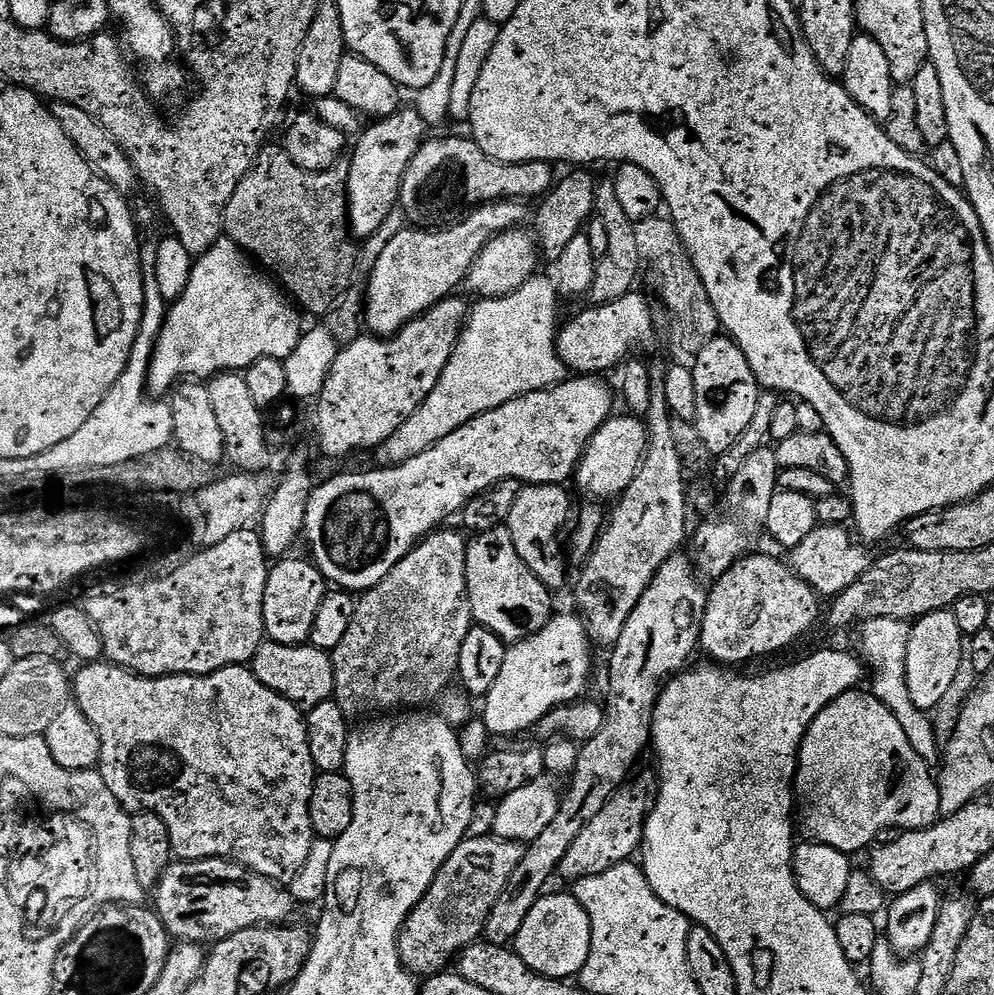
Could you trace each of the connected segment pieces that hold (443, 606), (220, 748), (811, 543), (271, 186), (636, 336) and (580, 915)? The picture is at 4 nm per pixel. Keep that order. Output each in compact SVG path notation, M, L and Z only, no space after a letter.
M436 530L424 537L412 551L407 552L390 570L386 578L372 589L365 591L356 601L354 622L346 630L346 638L332 649L335 701L342 706L344 715L367 717L375 708L384 710L416 710L439 701L447 688L457 679L458 658L466 634L473 628L472 611L466 586L466 550L468 540L465 533Z
M88 662L83 665L84 668L77 676L74 676L74 702L79 705L86 718L90 718L90 722L94 726L94 730L98 734L98 738L102 742L102 750L100 751L100 762L98 771L102 779L106 782L106 786L110 786L110 794L114 794L114 798L118 798L118 802L123 806L124 811L129 814L137 812L157 812L166 822L166 826L170 830L170 842L172 843L172 851L177 861L182 860L232 860L235 864L240 864L243 868L249 868L252 872L262 874L266 878L277 882L291 882L296 875L306 866L306 858L310 858L310 846L318 839L316 831L312 828L312 819L310 818L310 798L314 790L314 782L318 775L314 766L314 758L310 758L310 738L308 737L308 722L305 713L299 708L295 708L286 698L282 698L274 690L270 690L266 686L262 686L262 682L258 682L258 678L252 673L251 667L233 666L223 668L217 672L212 672L209 676L139 676L137 672L130 672L126 668L119 668L117 664L111 662Z
M820 524L811 530L796 548L791 549L790 567L792 571L798 573L821 597L839 596L841 592L854 586L854 582L858 582L860 575L872 565L873 557L868 556L867 550L864 549L867 547L857 542L853 533L851 531L848 533L848 530L847 527L838 524Z
M265 147L246 178L238 182L238 190L234 190L226 206L223 235L259 261L283 285L289 297L301 309L326 311L328 303L333 299L332 304L356 276L358 244L348 226L347 171L340 166L326 172L302 170L302 166L298 166L287 156L283 147Z
M640 290L627 292L622 298L606 304L588 306L568 325L556 333L556 356L564 367L576 374L604 374L611 368L619 369L633 355L635 348L648 344L656 336L656 316L652 304Z
M564 892L545 894L538 902L534 902L534 910L526 914L526 922L522 922L522 930L518 930L514 941L514 951L538 974L554 976L557 978L579 977L582 966L590 958L590 946L592 945L592 927L590 918L583 906L576 901L575 895Z

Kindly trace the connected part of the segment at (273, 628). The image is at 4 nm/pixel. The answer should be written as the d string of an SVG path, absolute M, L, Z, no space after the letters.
M280 558L269 567L266 590L262 598L265 637L279 644L294 646L312 639L314 617L326 591L326 579L311 559Z

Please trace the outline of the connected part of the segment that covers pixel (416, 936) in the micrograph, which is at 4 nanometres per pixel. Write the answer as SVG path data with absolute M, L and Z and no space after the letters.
M492 834L474 836L465 838L454 850L454 854L450 854L450 858L434 878L430 890L416 909L408 915L408 921L400 931L400 960L417 978L428 976L431 972L443 973L443 968L448 963L449 967L464 949L477 943L484 936L484 927L490 918L490 912L494 910L494 902L498 902L502 890L508 888L514 870L518 870L518 862L522 862L526 848L517 840L502 840Z

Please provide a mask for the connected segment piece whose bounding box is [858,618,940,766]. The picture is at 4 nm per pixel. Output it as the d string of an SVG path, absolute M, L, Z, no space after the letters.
M874 618L863 621L858 631L860 631L860 648L865 656L863 659L871 671L872 668L876 671L874 695L883 702L886 710L890 710L890 714L894 714L894 718L898 718L898 726L902 726L910 746L914 746L914 754L918 754L922 762L930 766L935 765L935 760L940 756L940 740L936 737L935 726L932 725L933 717L927 712L918 710L918 706L914 706L914 702L910 699L910 686L906 686L906 650L910 646L912 624L898 618Z

